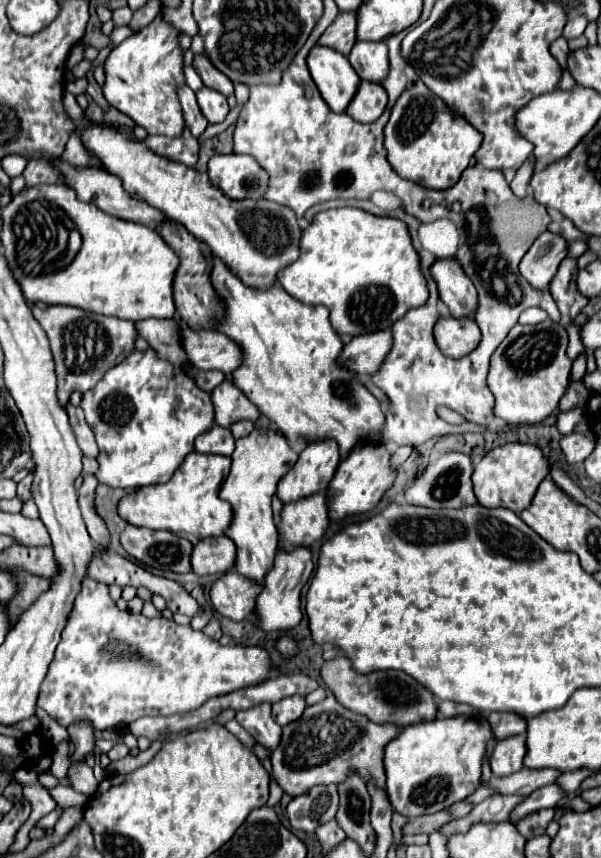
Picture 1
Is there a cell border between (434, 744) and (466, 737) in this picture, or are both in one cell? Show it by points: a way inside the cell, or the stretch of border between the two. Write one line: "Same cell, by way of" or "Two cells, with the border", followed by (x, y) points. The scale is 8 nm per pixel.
Same cell, by way of (459, 741)

